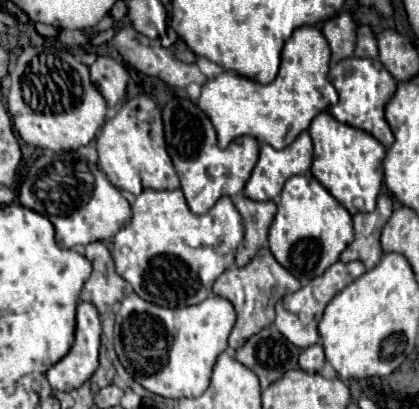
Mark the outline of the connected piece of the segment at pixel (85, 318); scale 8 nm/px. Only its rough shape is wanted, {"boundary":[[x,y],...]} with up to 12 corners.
{"boundary":[[80,303],[76,341],[48,369],[56,391],[72,391],[98,369],[100,317]]}

